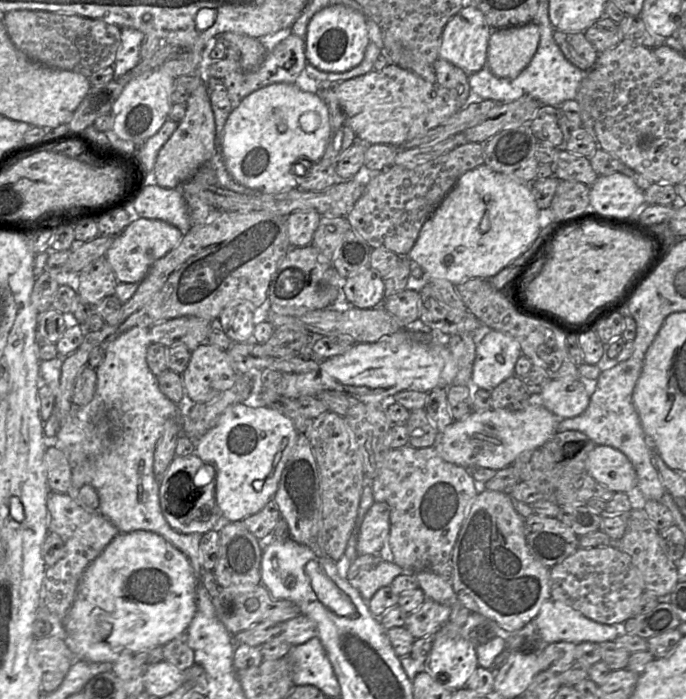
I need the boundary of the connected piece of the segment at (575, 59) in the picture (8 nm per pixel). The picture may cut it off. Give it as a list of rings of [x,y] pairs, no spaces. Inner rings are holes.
[[[555,30],[553,37],[571,64],[585,72],[594,67],[599,53],[587,40],[585,33]]]

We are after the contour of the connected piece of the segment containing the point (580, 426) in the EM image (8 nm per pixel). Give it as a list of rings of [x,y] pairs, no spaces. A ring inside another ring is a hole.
[[[581,364],[578,366],[580,378],[597,380],[596,389],[590,396],[587,409],[574,418],[559,419],[556,432],[579,431],[588,436],[596,445],[613,447],[623,454],[632,463],[637,474],[637,488],[648,500],[659,501],[667,492],[662,485],[656,468],[654,467],[638,413],[634,407],[632,394],[624,393],[623,376],[611,380],[611,376],[600,375],[597,365]]]

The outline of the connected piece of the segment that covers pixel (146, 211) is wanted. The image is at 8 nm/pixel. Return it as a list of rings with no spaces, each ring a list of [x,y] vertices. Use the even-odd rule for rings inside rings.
[[[158,184],[142,187],[134,209],[139,217],[165,221],[177,227],[183,235],[192,227],[180,187],[164,188]]]

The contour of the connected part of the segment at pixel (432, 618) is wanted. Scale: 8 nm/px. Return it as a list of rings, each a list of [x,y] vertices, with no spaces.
[[[426,599],[414,612],[408,614],[404,627],[415,639],[428,636],[446,624],[453,610],[431,599]]]

